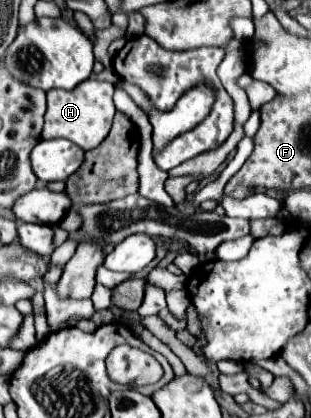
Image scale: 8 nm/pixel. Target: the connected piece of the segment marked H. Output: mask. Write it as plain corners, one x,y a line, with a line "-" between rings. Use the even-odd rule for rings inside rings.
89,77
87,81
79,83
73,91
65,89
53,89
47,93
47,113
45,113
45,127
43,127
43,139
69,139
81,149
89,151
101,145
101,141
109,135
111,121
115,115
113,105
113,85
107,81
97,81

